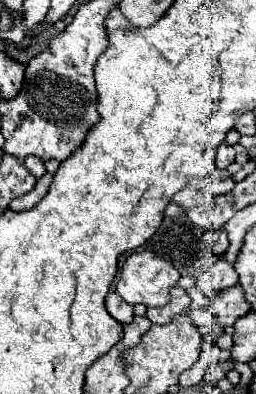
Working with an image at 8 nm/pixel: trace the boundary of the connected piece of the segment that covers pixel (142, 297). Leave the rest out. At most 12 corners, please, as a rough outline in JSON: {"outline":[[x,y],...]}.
{"outline":[[134,252],[116,292],[132,306],[166,306],[180,272]]}

